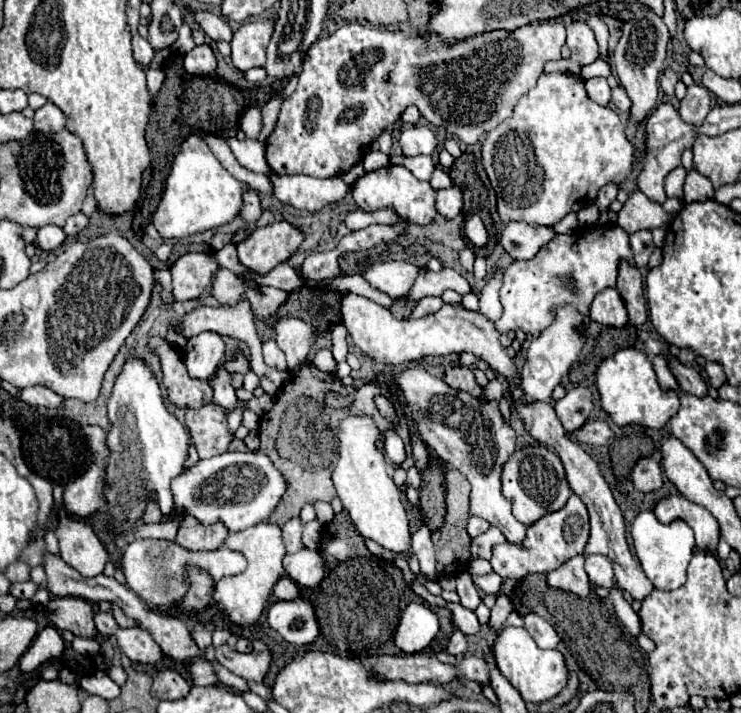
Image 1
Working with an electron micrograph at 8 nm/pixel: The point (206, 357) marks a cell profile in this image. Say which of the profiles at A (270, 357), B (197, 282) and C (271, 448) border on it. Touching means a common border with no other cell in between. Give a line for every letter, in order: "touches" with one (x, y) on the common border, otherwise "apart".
A: apart
B: apart
C: apart

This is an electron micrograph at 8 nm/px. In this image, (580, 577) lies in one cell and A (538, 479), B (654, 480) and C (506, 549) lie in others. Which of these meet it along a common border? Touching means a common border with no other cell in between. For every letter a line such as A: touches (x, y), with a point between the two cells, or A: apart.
A: apart
B: apart
C: touches (564, 562)

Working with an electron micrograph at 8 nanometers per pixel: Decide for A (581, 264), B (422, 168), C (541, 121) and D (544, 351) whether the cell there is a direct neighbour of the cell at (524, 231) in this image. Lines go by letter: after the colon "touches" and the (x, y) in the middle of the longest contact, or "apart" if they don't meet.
A: touches (536, 252)
B: apart
C: touches (529, 223)
D: apart

